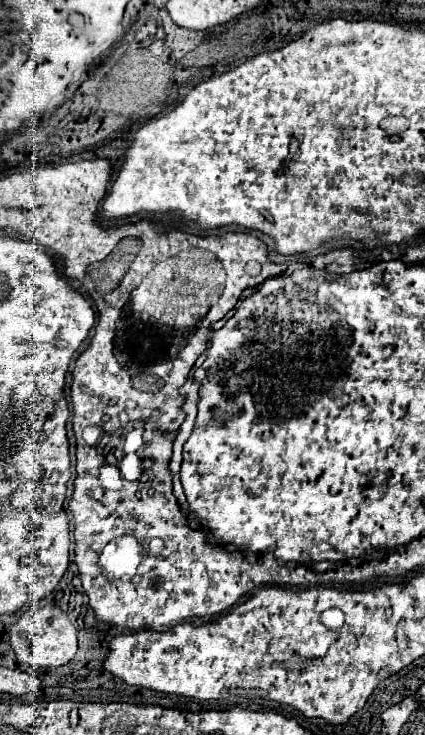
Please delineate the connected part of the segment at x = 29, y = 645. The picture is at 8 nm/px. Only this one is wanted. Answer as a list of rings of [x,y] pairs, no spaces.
[[[33,606],[9,630],[11,646],[19,662],[37,668],[59,668],[67,664],[77,652],[77,630],[68,614],[58,606]]]

